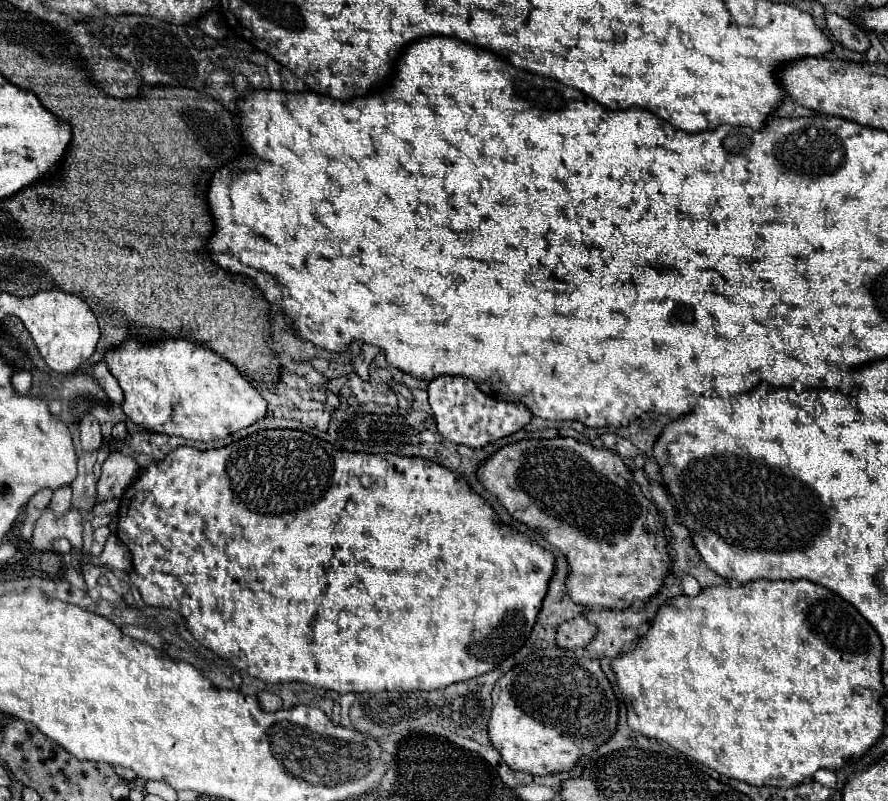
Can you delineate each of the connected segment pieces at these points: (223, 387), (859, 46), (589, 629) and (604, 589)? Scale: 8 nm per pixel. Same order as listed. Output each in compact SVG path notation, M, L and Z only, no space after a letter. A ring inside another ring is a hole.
M135 339L125 341L117 349L109 349L103 357L111 375L123 389L121 409L127 419L145 431L179 435L193 441L221 439L233 431L239 431L265 417L267 401L257 393L257 389L221 355L207 347L183 341L183 339L159 339L157 343L139 343Z
M827 13L827 29L845 49L865 53L870 47L870 39L865 31L835 13Z
M581 615L575 617L575 619L569 619L565 623L561 623L557 627L557 633L555 633L555 643L561 647L561 649L573 649L573 647L579 647L583 649L593 637L595 637L597 629L595 625L591 625L589 621L585 621Z
M557 437L557 439L521 439L517 443L509 443L505 447L501 447L493 455L489 455L485 459L485 463L481 463L477 467L477 479L491 495L501 499L501 505L507 509L511 519L515 519L519 523L525 523L529 529L541 533L545 541L549 541L553 547L557 547L565 555L567 565L569 565L569 573L567 573L567 579L565 579L565 591L575 603L585 605L585 607L599 605L599 607L605 607L605 609L627 609L633 599L647 601L663 585L663 579L669 573L669 555L665 551L665 543L667 541L665 541L665 533L663 533L663 527L661 527L661 517L659 517L653 501L649 501L641 493L639 485L631 477L631 471L623 465L623 461L613 451L595 449L595 447L587 445L587 443L579 443L575 439L563 439L563 437Z

